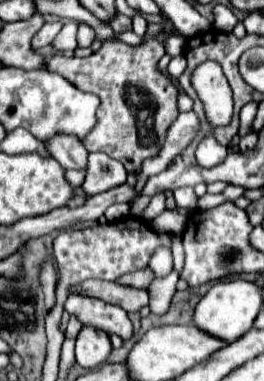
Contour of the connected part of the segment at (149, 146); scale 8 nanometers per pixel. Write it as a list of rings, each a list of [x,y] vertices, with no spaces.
[[[114,40],[104,42],[102,48],[88,58],[54,54],[44,62],[44,70],[58,72],[80,90],[98,94],[102,102],[98,108],[98,126],[86,136],[84,146],[88,152],[104,152],[122,162],[128,174],[136,174],[146,158],[158,154],[170,122],[178,116],[178,88],[156,68],[162,56],[164,46],[158,40],[148,40],[142,46],[128,46]]]

